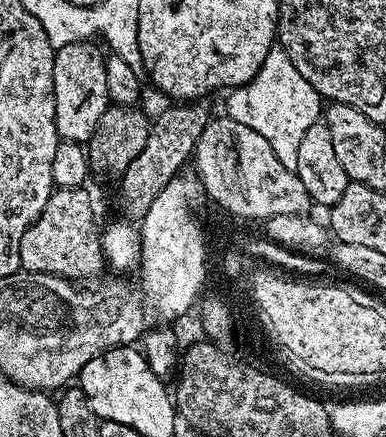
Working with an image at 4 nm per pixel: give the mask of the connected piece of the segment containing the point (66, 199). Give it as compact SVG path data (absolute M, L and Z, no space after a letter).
M65 186L53 189L46 208L22 236L20 270L30 274L53 274L59 278L81 280L96 278L106 270L104 244L101 231L96 230L96 210L87 189Z

